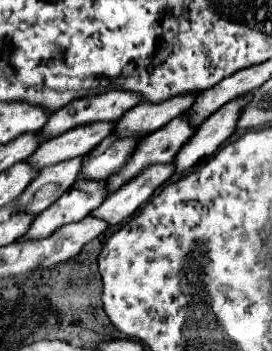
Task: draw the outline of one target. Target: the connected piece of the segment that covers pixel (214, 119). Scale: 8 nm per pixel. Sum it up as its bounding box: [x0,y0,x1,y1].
[173,98,247,172]

